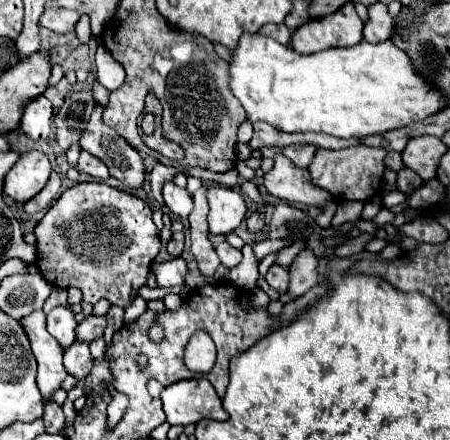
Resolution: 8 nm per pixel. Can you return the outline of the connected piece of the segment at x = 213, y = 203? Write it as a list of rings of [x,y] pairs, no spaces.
[[[210,187],[208,189],[208,223],[212,235],[232,233],[246,217],[246,203],[236,189],[230,187]]]

